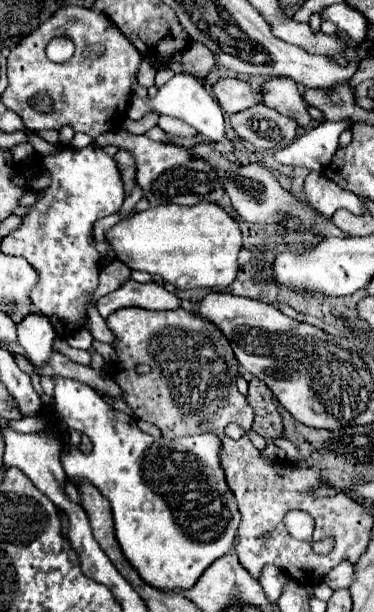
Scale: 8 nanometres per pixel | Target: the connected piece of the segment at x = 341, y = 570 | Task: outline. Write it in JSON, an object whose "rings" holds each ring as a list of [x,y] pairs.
{"rings":[[[342,562],[324,576],[324,584],[328,584],[332,590],[340,590],[340,588],[348,588],[352,584],[352,578],[354,578],[354,566]]]}

